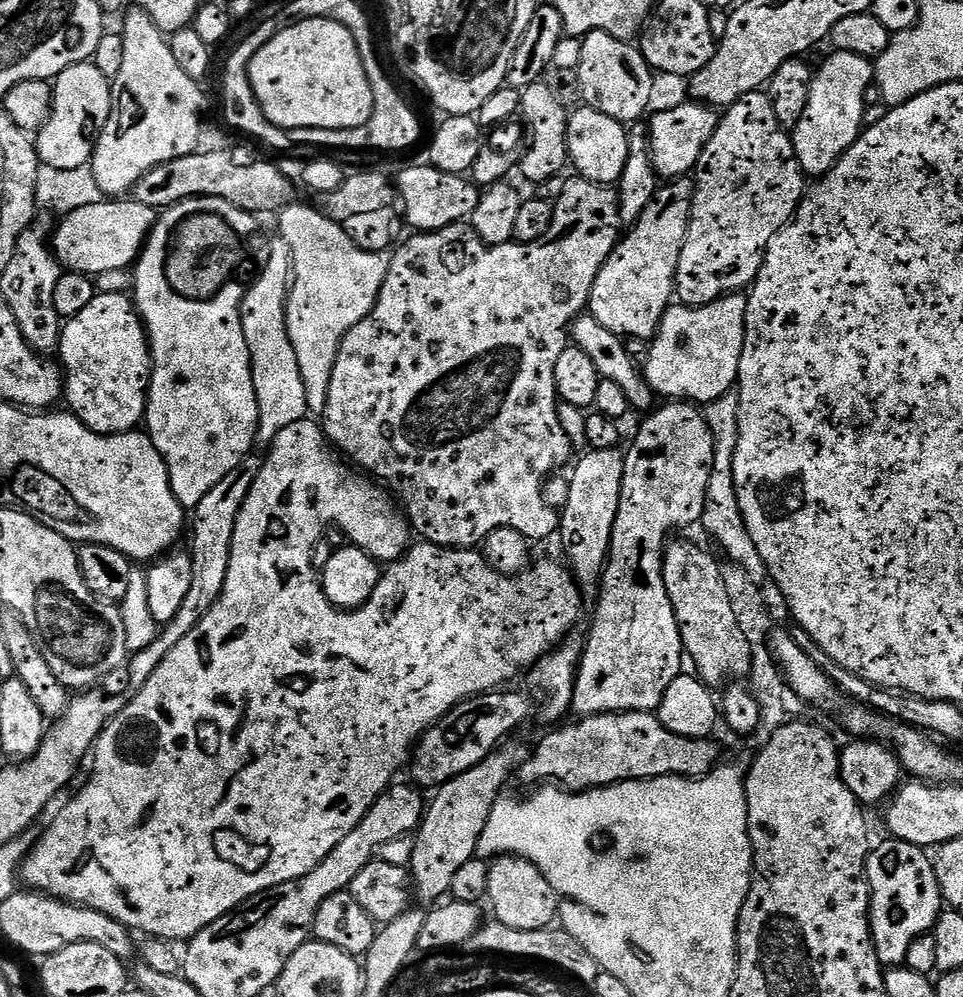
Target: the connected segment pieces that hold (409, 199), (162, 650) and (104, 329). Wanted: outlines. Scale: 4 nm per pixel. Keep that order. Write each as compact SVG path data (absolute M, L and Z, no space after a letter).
M428 162L402 169L400 177L395 177L394 187L399 203L404 203L403 219L405 216L409 226L417 233L437 232L451 224L467 221L474 214L482 195L481 189L476 189L468 179L467 175L443 173Z
M249 454L242 462L238 462L238 466L234 466L234 470L230 470L230 474L226 474L226 478L222 478L222 482L218 482L218 486L214 486L214 490L210 490L210 494L206 494L206 498L202 498L202 502L198 502L196 508L191 509L192 548L190 548L190 555L193 562L193 577L190 590L187 591L186 600L179 607L178 614L170 623L163 625L157 631L156 641L150 646L146 646L146 650L131 653L126 664L129 689L141 688L150 678L150 674L154 674L154 670L158 670L158 666L162 666L166 654L170 654L170 650L174 650L174 646L178 646L178 642L182 642L182 638L186 638L186 634L190 634L190 630L194 630L194 626L198 626L198 622L202 622L202 618L206 618L206 614L214 606L214 602L220 600L222 590L226 586L226 574L230 570L230 550L234 538L234 526L238 522L238 514L242 510L250 490L258 478L261 463L259 455L256 457L256 454Z
M102 292L96 294L93 301L76 317L70 317L60 330L60 346L58 349L59 367L62 369L62 396L72 415L77 416L90 430L94 430L103 436L113 436L119 432L131 432L137 427L136 424L145 419L148 410L148 384L152 381L152 352L148 349L148 333L144 331L144 322L140 318L140 313L136 310L136 305L123 292Z

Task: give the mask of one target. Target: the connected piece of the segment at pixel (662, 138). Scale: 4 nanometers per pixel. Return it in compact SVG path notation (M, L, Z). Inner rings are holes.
M687 102L674 110L651 113L646 125L653 170L661 181L671 182L687 177L695 169L696 163L702 158L702 150L706 150L714 130L720 125L720 116L717 109L707 104Z

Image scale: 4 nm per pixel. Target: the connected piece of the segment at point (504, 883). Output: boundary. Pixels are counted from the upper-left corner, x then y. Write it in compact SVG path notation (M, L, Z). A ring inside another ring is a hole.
M497 856L489 863L490 886L487 903L492 903L495 923L514 930L551 928L558 920L558 897L546 878L529 860L520 856Z

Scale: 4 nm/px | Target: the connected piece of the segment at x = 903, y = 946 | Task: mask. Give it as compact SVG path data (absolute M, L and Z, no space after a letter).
M888 838L885 841L877 848L875 845L868 854L868 891L872 894L872 909L868 918L872 921L872 941L881 965L900 966L907 961L910 946L914 946L919 936L929 935L935 928L936 919L942 911L942 897L933 857L925 849L901 840Z

